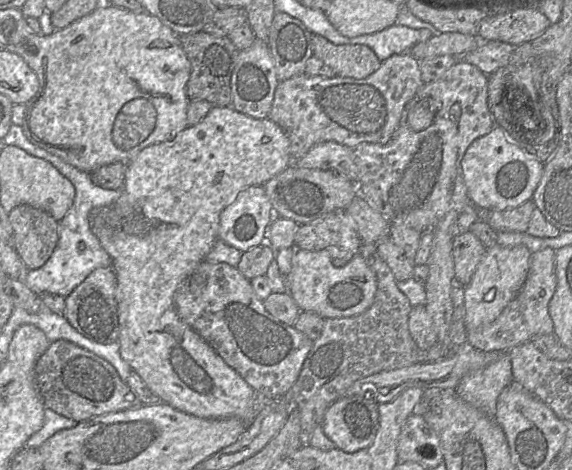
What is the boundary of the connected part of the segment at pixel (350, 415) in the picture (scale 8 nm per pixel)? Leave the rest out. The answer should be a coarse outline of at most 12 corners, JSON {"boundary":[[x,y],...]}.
{"boundary":[[342,396],[321,425],[336,448],[368,449],[379,426],[372,397]]}

